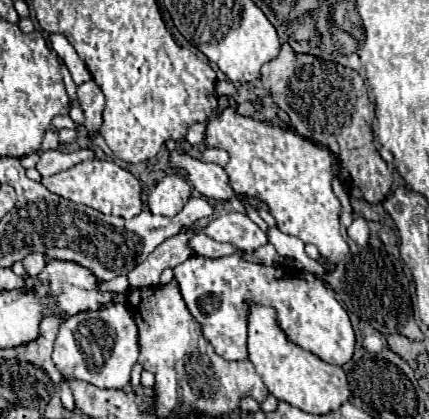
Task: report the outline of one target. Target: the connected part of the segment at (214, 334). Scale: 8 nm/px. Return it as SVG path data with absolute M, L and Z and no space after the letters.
M234 252L214 260L190 256L174 268L174 278L180 284L188 310L202 324L206 340L224 360L246 360L248 356L246 332L250 304L274 308L278 326L288 340L328 364L344 366L354 354L354 330L350 318L334 298L334 290L314 274L302 272L302 278L284 276L274 266L248 262L242 258L242 252Z

